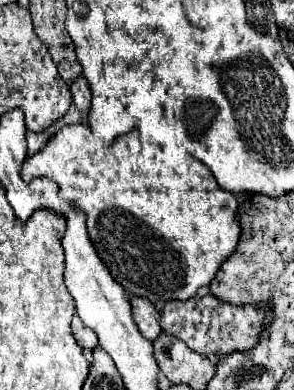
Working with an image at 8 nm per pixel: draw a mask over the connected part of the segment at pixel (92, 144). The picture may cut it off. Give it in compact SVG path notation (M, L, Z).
M76 123L76 125L64 125L56 135L50 137L50 141L32 157L24 159L22 165L22 179L30 181L34 177L48 177L54 183L58 183L60 191L58 195L72 203L78 211L82 211L86 215L86 227L88 227L88 235L90 241L98 253L98 257L102 259L102 263L108 267L108 271L112 273L112 277L130 293L130 295L140 295L146 297L148 301L156 303L156 301L172 301L172 299L190 299L196 295L196 291L202 285L208 285L216 271L220 269L222 261L236 249L238 239L240 239L240 225L236 223L236 211L238 211L238 203L234 199L234 195L230 191L224 191L216 181L214 175L194 157L186 155L186 157L166 157L162 155L162 149L150 141L114 141L112 149L104 147L102 143L98 143L100 139L92 133L88 123Z

